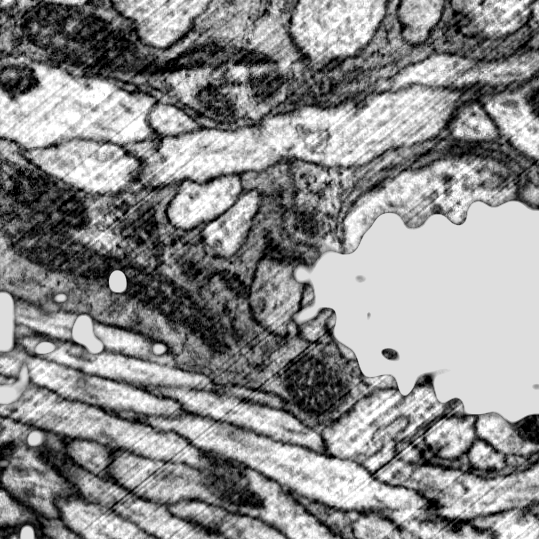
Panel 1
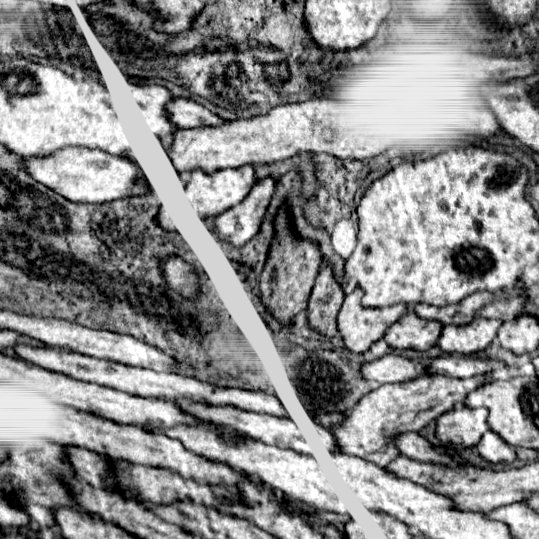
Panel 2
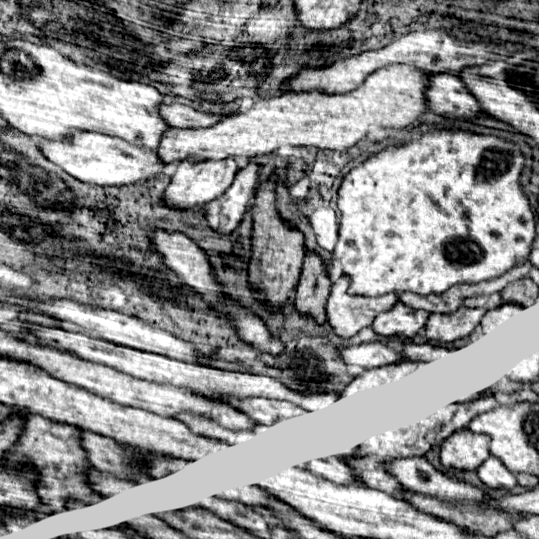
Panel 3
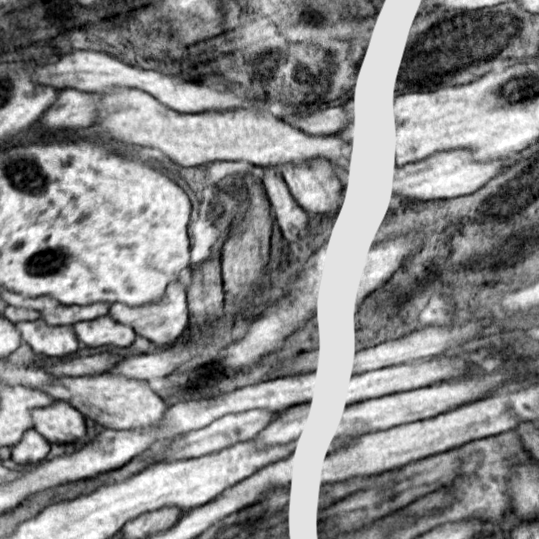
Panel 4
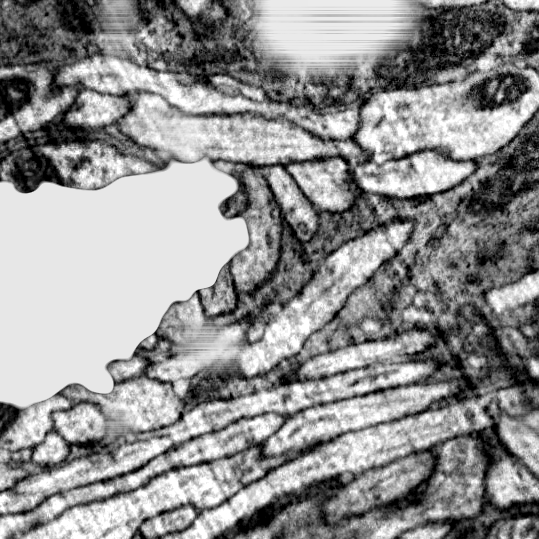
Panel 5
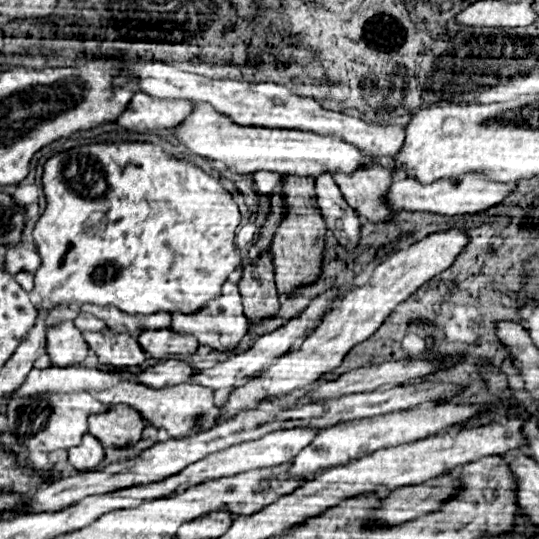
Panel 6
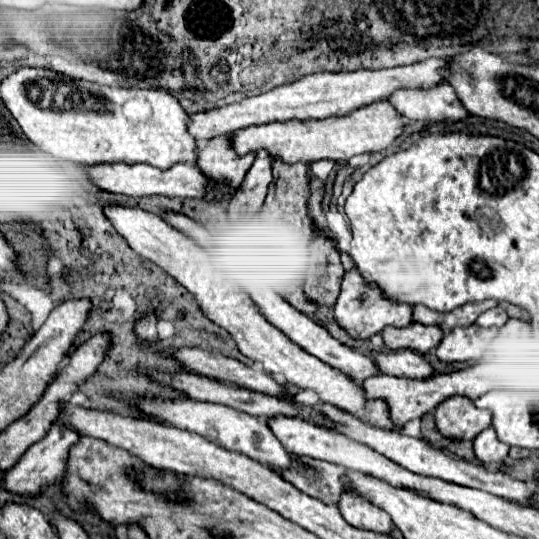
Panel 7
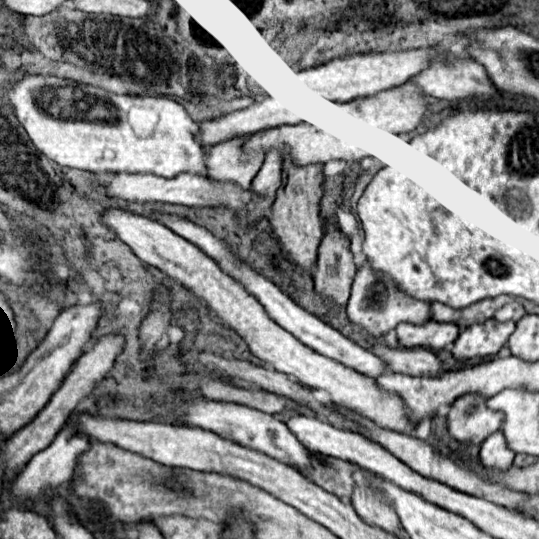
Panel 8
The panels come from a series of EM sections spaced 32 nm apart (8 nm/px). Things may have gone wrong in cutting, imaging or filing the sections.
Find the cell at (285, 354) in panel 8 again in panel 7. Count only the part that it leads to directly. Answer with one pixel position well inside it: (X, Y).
(219, 296)

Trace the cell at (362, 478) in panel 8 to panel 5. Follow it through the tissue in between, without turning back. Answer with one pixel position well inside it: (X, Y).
(179, 519)

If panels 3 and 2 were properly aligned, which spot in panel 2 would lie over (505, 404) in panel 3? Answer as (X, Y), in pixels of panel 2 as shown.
(505, 377)

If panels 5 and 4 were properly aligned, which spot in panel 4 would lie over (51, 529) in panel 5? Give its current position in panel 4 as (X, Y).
(32, 526)

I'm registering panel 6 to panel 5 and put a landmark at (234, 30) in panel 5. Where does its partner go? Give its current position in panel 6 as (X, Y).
(287, 41)

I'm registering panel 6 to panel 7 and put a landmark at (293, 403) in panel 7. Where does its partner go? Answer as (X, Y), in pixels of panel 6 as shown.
(283, 414)

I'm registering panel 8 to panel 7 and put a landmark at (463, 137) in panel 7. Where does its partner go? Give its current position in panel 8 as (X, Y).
(494, 116)

